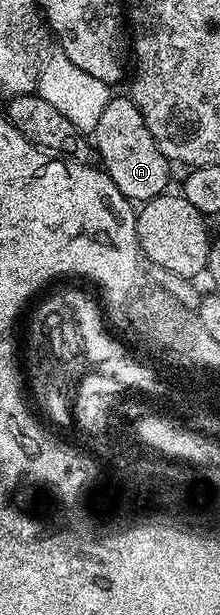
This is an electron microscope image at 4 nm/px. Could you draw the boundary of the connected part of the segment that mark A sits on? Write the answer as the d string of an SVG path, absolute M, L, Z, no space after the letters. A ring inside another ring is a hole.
M129 96L109 98L98 119L92 140L102 159L100 163L105 173L128 201L143 203L160 196L169 188L171 162L162 155L146 127L142 113Z

